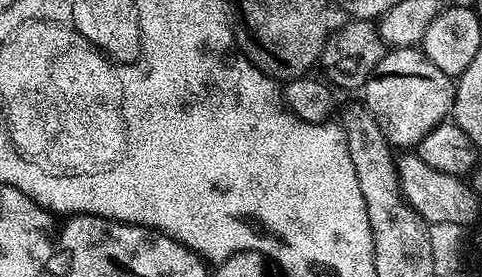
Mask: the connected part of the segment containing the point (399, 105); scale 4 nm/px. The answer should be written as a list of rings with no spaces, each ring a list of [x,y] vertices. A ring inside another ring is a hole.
[[[396,47],[388,50],[383,56],[383,60],[372,69],[371,75],[361,88],[363,94],[362,102],[373,113],[377,125],[381,125],[381,133],[391,142],[392,148],[407,147],[403,149],[418,148],[419,142],[429,133],[437,124],[444,122],[452,114],[455,105],[456,84],[452,76],[441,73],[429,57],[425,57],[422,50],[415,47]]]

